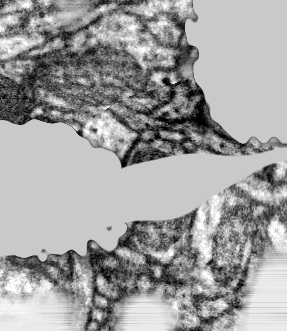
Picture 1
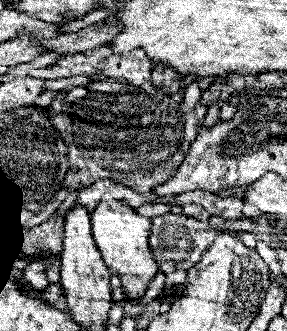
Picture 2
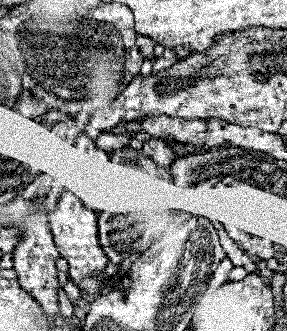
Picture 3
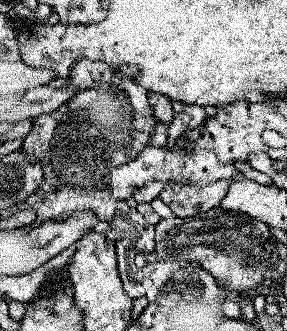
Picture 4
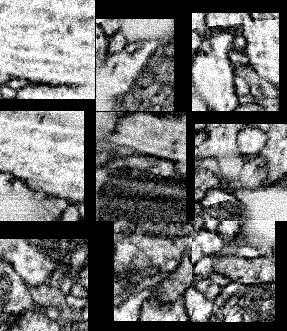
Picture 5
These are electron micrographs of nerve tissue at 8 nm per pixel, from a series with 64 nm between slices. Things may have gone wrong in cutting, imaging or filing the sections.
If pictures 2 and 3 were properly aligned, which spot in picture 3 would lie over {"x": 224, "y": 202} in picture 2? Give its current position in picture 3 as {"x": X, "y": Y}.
{"x": 185, "y": 139}

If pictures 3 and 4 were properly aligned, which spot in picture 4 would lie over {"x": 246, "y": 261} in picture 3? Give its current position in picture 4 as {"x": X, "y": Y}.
{"x": 243, "y": 298}

